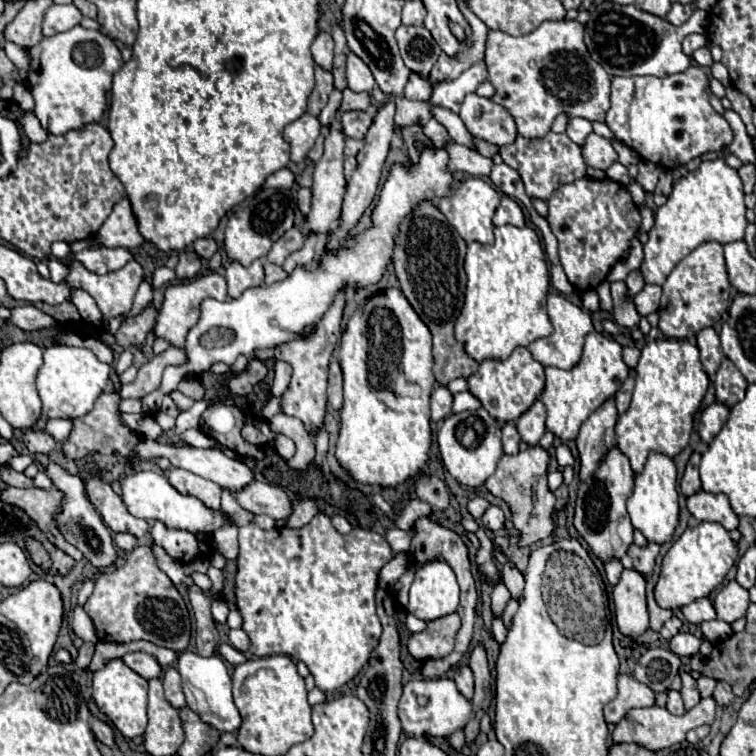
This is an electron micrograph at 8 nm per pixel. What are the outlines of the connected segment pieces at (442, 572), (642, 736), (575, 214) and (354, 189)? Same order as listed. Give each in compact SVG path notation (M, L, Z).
M429 562L419 566L409 590L407 610L429 622L453 614L459 606L459 584L455 572L445 562Z
M703 698L693 710L685 712L683 716L671 714L667 708L651 706L651 708L635 708L629 710L627 716L615 726L613 730L613 744L639 744L647 750L663 750L673 744L679 744L685 740L685 734L691 728L697 728L701 724L713 724L715 720L715 700L713 698Z
M581 178L573 184L563 184L551 196L549 226L559 240L559 260L577 290L595 290L609 274L611 266L621 260L629 248L629 240L637 234L641 216L631 200L631 194L617 182Z
M389 100L385 102L375 118L373 118L373 124L365 136L365 146L359 150L357 154L357 168L351 176L351 180L347 182L347 190L345 190L345 198L343 198L343 212L341 212L341 222L339 222L339 228L331 232L331 240L327 244L329 250L333 248L339 248L345 240L347 240L347 232L359 222L361 214L365 212L365 208L373 202L375 194L377 194L377 186L379 186L379 178L381 178L381 168L385 164L385 158L387 158L387 152L389 152L389 144L391 144L391 136L395 132L395 104Z

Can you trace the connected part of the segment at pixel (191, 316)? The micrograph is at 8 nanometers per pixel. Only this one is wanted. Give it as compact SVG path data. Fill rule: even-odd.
M209 272L205 276L199 276L195 280L189 280L189 282L183 282L183 284L173 284L173 286L167 286L165 290L165 300L163 300L163 306L159 310L159 316L157 316L157 322L153 326L153 334L157 338L163 338L167 340L169 344L173 344L175 348L185 348L185 338L187 338L187 332L197 324L199 320L199 306L205 298L215 298L215 300L227 300L227 284L225 284L225 278L217 272Z

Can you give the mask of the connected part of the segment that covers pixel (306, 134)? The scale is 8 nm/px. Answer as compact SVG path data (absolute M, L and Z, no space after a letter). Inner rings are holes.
M303 114L299 120L291 122L285 128L285 140L291 144L293 162L303 162L307 158L307 152L313 148L319 132L321 132L321 124L311 114Z

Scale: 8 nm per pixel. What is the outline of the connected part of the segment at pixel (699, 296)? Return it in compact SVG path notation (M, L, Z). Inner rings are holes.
M705 242L683 258L663 284L663 296L659 306L659 330L667 338L691 340L707 326L713 326L723 318L731 304L731 284L725 270L723 246L717 242Z

